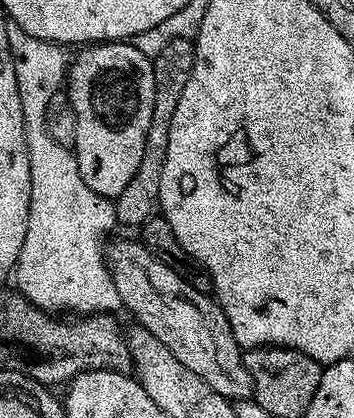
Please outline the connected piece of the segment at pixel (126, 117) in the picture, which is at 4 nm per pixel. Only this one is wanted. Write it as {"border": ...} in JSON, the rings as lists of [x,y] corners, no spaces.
{"border":[[[105,42],[90,44],[79,49],[69,63],[66,75],[66,91],[76,111],[76,161],[80,177],[94,190],[94,194],[114,198],[126,190],[138,162],[142,162],[142,150],[146,146],[146,134],[150,130],[150,118],[154,114],[154,70],[152,60],[136,50],[131,42]]]}

